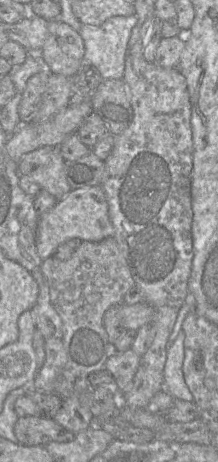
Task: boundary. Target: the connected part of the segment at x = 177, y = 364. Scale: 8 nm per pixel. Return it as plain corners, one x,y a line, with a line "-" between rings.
180,331
173,344
167,350
164,366
164,391
167,391
174,399
194,401
182,371
184,360
185,333

